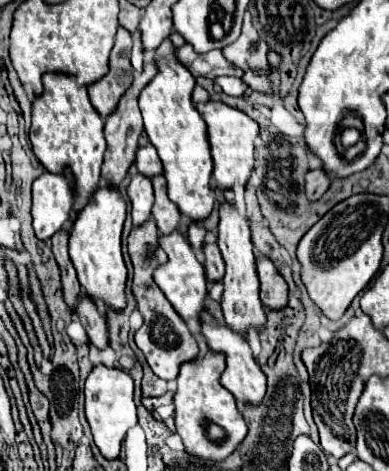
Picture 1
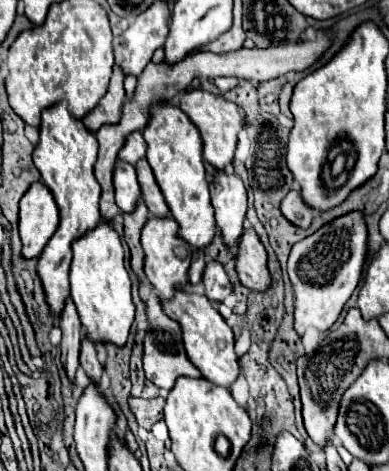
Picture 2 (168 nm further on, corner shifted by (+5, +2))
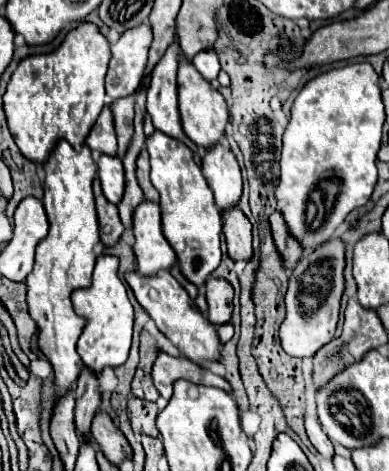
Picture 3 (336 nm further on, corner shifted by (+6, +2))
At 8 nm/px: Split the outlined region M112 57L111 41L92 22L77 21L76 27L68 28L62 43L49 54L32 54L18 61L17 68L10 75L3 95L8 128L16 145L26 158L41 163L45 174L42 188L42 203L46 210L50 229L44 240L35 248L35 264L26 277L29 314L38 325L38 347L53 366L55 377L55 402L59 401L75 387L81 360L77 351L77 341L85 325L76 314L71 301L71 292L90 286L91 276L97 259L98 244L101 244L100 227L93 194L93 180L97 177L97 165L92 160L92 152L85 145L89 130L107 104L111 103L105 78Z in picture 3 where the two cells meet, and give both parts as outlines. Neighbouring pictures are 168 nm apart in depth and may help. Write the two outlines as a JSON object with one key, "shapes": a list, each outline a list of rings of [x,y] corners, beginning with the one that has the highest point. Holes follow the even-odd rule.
{"shapes":[[[[77,21],[76,27],[68,28],[64,40],[54,52],[32,54],[18,61],[17,68],[7,82],[3,95],[3,107],[10,133],[26,158],[36,163],[43,163],[59,139],[68,141],[77,149],[85,145],[89,130],[94,126],[106,105],[111,103],[105,88],[105,78],[111,57],[111,41],[106,39],[98,26],[88,21]]],[[[59,139],[42,164],[45,178],[42,188],[42,203],[46,210],[50,229],[44,240],[35,248],[35,264],[26,277],[29,314],[38,325],[38,347],[53,366],[55,377],[55,402],[75,387],[81,360],[77,341],[85,325],[76,314],[71,301],[71,292],[90,286],[97,259],[98,244],[101,244],[100,227],[93,194],[93,180],[97,177],[97,165],[92,160],[88,145],[80,149],[68,141]]]]}

